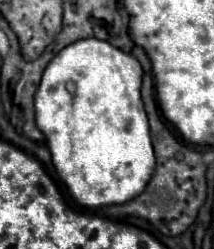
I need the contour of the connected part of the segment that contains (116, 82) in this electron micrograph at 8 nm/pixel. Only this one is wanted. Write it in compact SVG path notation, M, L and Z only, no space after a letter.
M80 39L64 47L44 69L36 91L36 125L44 133L52 163L60 179L68 185L70 195L84 207L116 205L138 197L154 173L154 151L148 117L140 97L142 67L136 57L120 51L108 41Z

